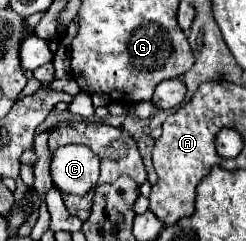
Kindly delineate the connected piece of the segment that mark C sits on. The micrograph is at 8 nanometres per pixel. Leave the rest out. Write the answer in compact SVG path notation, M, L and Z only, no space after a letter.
M82 144L60 146L52 154L52 184L64 194L84 196L98 184L100 176L100 158Z

